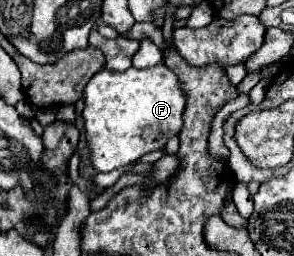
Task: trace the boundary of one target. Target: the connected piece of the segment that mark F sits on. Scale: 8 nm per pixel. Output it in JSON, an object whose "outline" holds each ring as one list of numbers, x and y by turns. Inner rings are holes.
{"outline":[[163,63,149,69,129,67,127,71,99,71,85,85,85,131,91,149,91,163,97,171,113,171,139,157,159,151,165,141,183,129,187,93,177,75]]}

